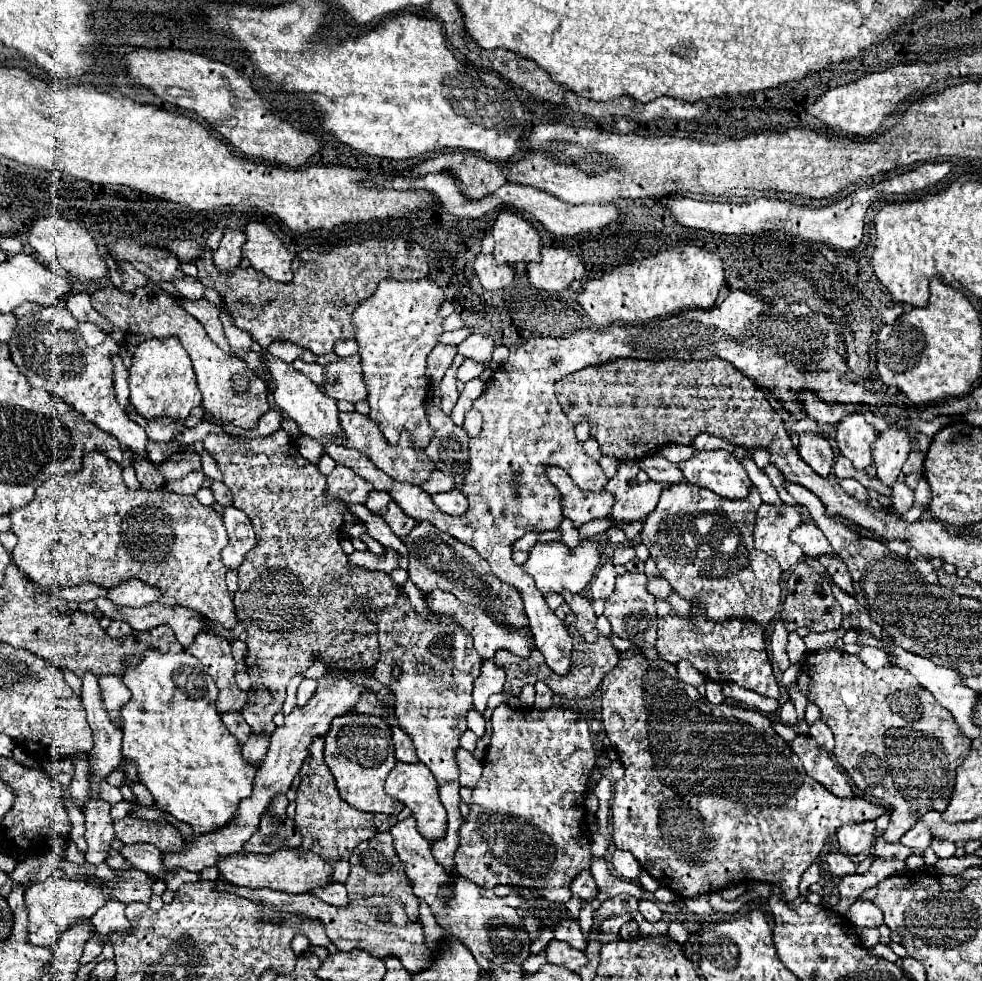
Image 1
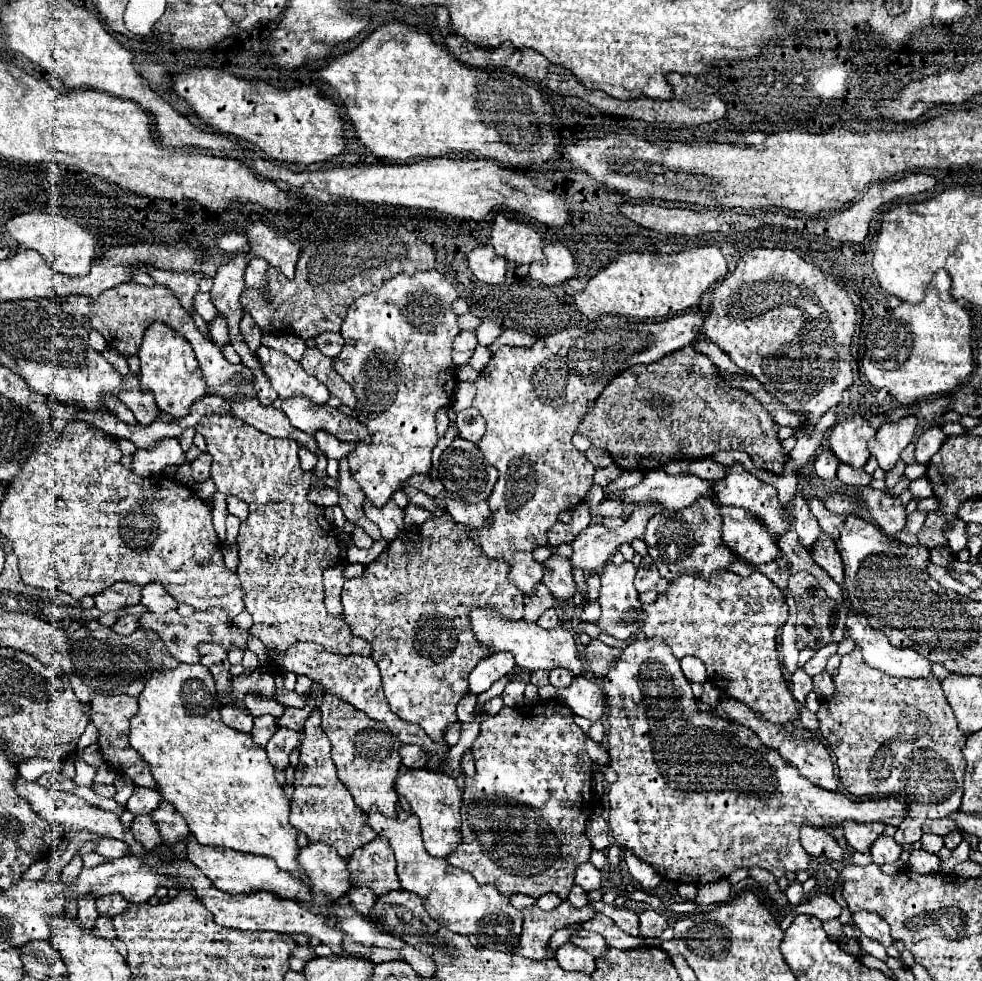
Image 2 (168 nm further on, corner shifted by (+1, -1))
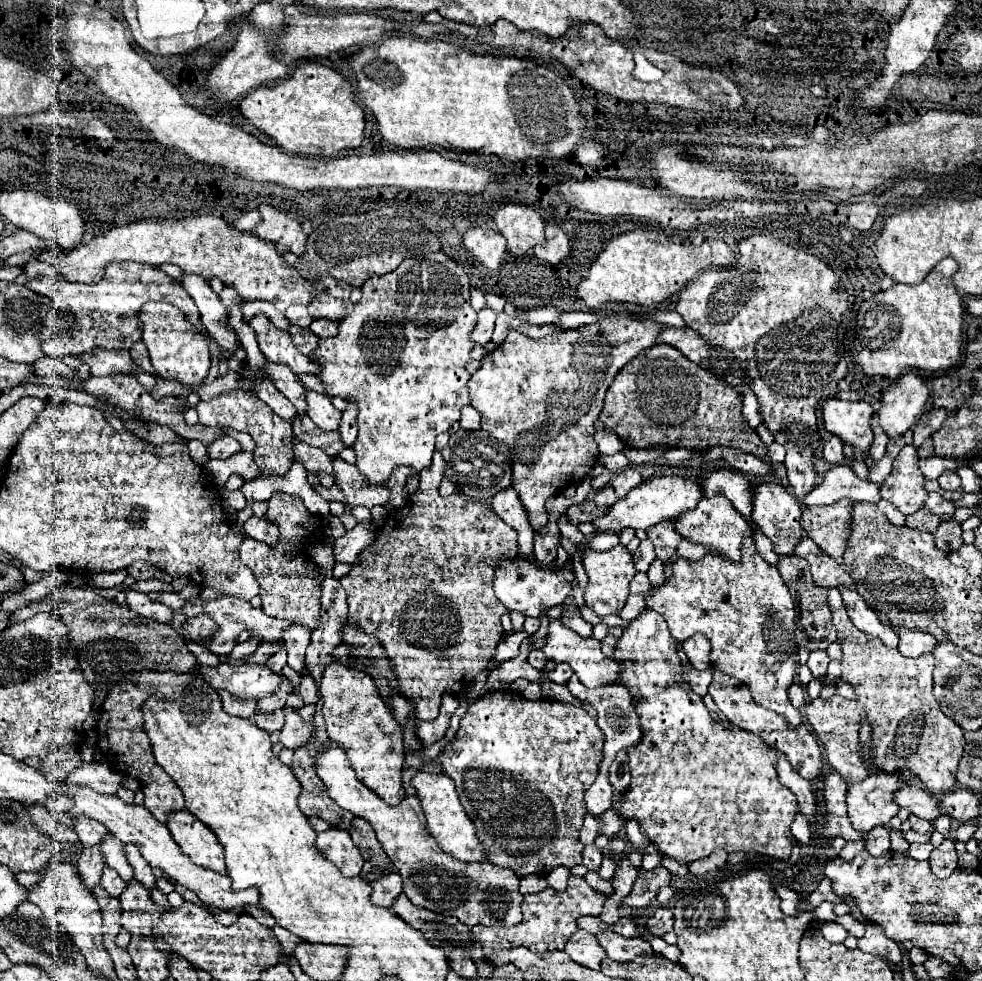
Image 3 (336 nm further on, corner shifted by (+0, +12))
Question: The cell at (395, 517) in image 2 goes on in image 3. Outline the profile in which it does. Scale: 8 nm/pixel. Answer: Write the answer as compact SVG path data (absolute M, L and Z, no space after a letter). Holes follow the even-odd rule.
M333 457L333 481L343 491L347 509L363 505L367 509L385 505L389 501L389 489L371 485L355 465L345 463L341 457Z

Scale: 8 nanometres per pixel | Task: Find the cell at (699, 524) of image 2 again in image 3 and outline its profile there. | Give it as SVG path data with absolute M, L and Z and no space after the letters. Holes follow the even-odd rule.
M661 521L657 525L653 525L649 531L647 531L649 539L653 541L655 545L655 553L661 561L667 563L667 559L675 553L675 547L679 545L681 537L679 533L675 531L675 523L671 521Z

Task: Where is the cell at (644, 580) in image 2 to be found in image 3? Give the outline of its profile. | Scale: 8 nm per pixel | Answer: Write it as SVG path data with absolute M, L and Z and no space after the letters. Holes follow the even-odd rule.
M649 539L641 541L641 545L637 547L637 551L633 553L633 561L635 561L635 569L641 573L647 573L647 569L651 567L651 563L655 561L655 549L651 545Z

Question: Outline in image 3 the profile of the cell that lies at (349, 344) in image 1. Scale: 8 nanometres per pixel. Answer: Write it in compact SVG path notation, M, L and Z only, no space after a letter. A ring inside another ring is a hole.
M315 319L309 327L319 339L327 339L327 337L335 337L337 335L337 323L327 321L327 319Z

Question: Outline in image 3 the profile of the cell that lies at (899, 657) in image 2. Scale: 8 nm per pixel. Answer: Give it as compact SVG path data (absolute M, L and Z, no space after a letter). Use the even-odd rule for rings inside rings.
M839 585L839 591L843 597L843 605L845 605L851 621L857 625L859 631L869 633L873 637L879 637L887 647L897 647L897 643L899 643L897 633L893 629L885 627L877 619L877 613L871 607L865 607L865 601L863 601L863 597L859 597L857 591L851 591L843 585Z

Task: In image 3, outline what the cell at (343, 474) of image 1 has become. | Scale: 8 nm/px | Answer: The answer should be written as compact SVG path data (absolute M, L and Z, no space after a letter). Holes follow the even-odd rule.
M441 251L419 259L405 259L395 271L369 277L361 291L363 297L353 313L339 321L339 333L321 339L311 359L321 365L317 377L329 397L343 397L357 405L359 433L353 443L357 467L371 485L381 485L399 465L413 467L415 471L429 469L435 437L449 431L459 421L461 409L471 403L465 365L473 349L471 331L475 329L477 313L469 303L471 285L465 269Z

